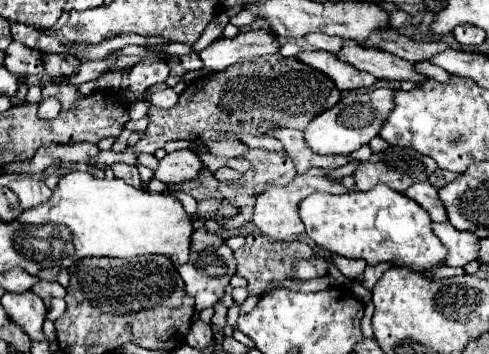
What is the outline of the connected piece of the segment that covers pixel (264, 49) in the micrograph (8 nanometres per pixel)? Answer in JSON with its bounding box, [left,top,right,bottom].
[201,29,279,73]

